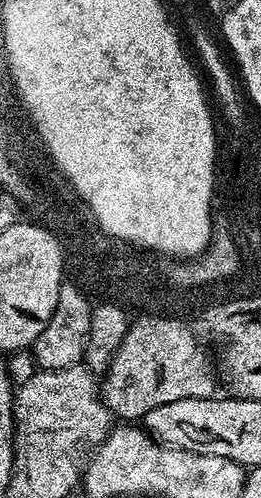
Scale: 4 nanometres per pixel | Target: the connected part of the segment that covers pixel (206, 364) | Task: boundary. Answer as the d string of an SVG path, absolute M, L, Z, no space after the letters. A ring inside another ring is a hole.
M150 316L139 318L130 323L127 335L121 348L113 356L111 365L101 382L101 397L107 409L119 420L141 420L153 408L161 408L161 404L173 404L186 398L216 397L217 370L213 358L207 355L205 347L189 327L175 316Z

